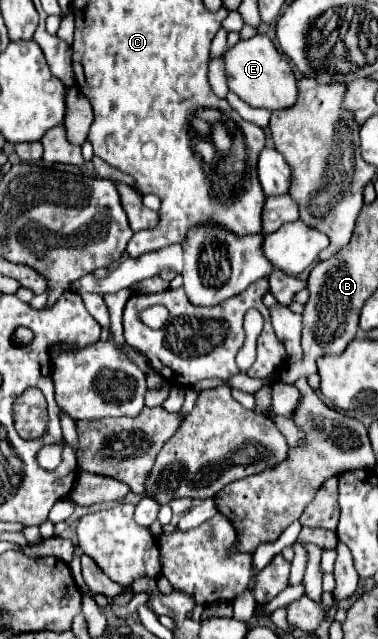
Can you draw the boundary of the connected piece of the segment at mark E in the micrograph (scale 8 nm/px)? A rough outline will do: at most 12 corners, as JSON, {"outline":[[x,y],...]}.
{"outline":[[266,35],[224,53],[230,91],[250,107],[296,103],[294,71]]}

